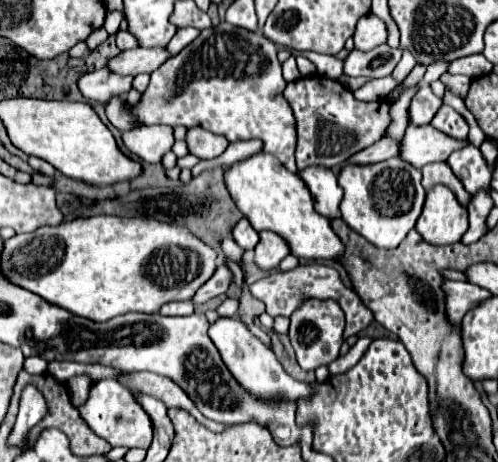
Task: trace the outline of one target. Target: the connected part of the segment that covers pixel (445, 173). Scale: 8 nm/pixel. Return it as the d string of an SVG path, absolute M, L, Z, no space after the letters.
M430 163L430 165L422 167L422 175L424 175L424 189L430 189L432 185L436 185L440 181L446 187L450 187L450 191L458 197L462 207L468 207L468 203L472 201L472 195L464 189L460 179L452 173L452 169L446 163Z

